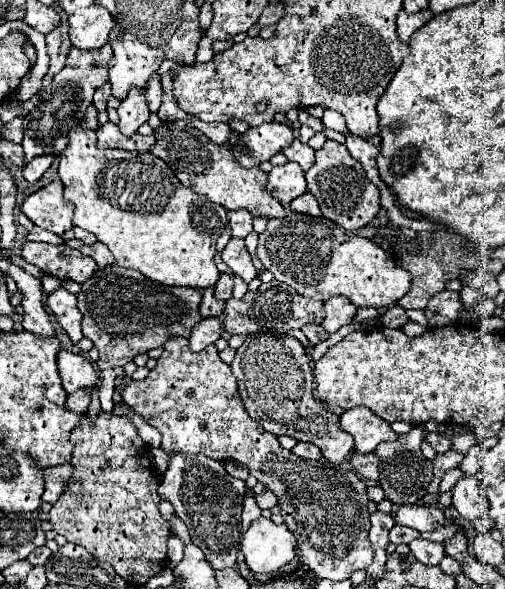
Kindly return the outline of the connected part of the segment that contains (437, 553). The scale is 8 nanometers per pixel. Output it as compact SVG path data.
M425 539L411 541L409 543L409 549L411 549L413 557L419 563L423 563L423 565L439 565L439 561L445 555L443 545L437 545L437 543L431 543L431 541L425 541Z

